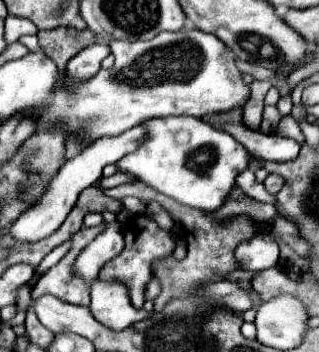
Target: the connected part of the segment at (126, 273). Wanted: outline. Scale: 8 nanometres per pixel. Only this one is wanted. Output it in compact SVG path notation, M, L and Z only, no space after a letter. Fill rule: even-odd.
M135 215L129 219L125 231L125 247L123 251L113 257L109 263L105 263L105 267L101 269L101 279L117 279L123 281L129 287L131 293L131 303L135 309L141 309L145 303L145 289L147 283L153 277L153 263L157 259L165 259L173 253L175 249L175 239L171 237L171 233L167 229L161 229L153 219L147 219L147 215Z

